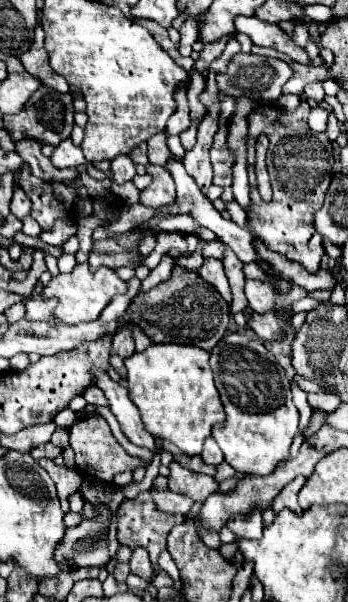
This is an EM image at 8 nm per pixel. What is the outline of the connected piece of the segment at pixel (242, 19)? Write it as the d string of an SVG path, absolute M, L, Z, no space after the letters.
M237 16L235 20L235 26L237 26L237 32L243 32L251 38L251 42L255 46L265 46L265 48L275 48L283 54L287 54L293 62L299 62L299 64L315 64L315 66L321 66L323 64L323 58L317 58L315 62L307 56L307 52L299 46L293 44L293 40L277 26L277 24L267 24L267 22L261 22L259 18L251 16Z

